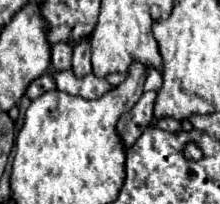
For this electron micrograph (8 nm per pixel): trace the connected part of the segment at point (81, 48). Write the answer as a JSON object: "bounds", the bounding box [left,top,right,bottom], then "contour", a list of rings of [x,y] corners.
{"bounds":[72,38,92,78],"contour":[[[88,38],[74,46],[72,70],[74,70],[74,76],[78,76],[78,78],[82,78],[82,74],[90,74],[92,72],[92,64],[90,64],[90,40]]]}

